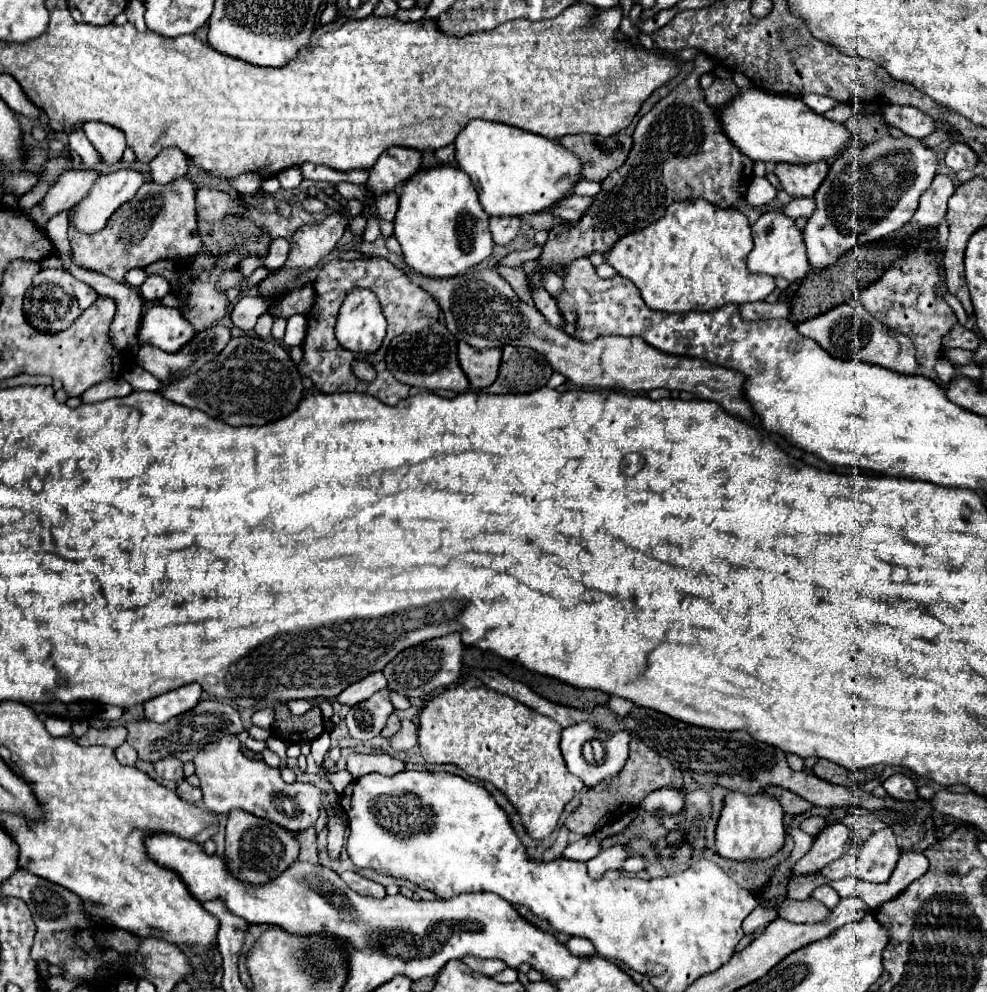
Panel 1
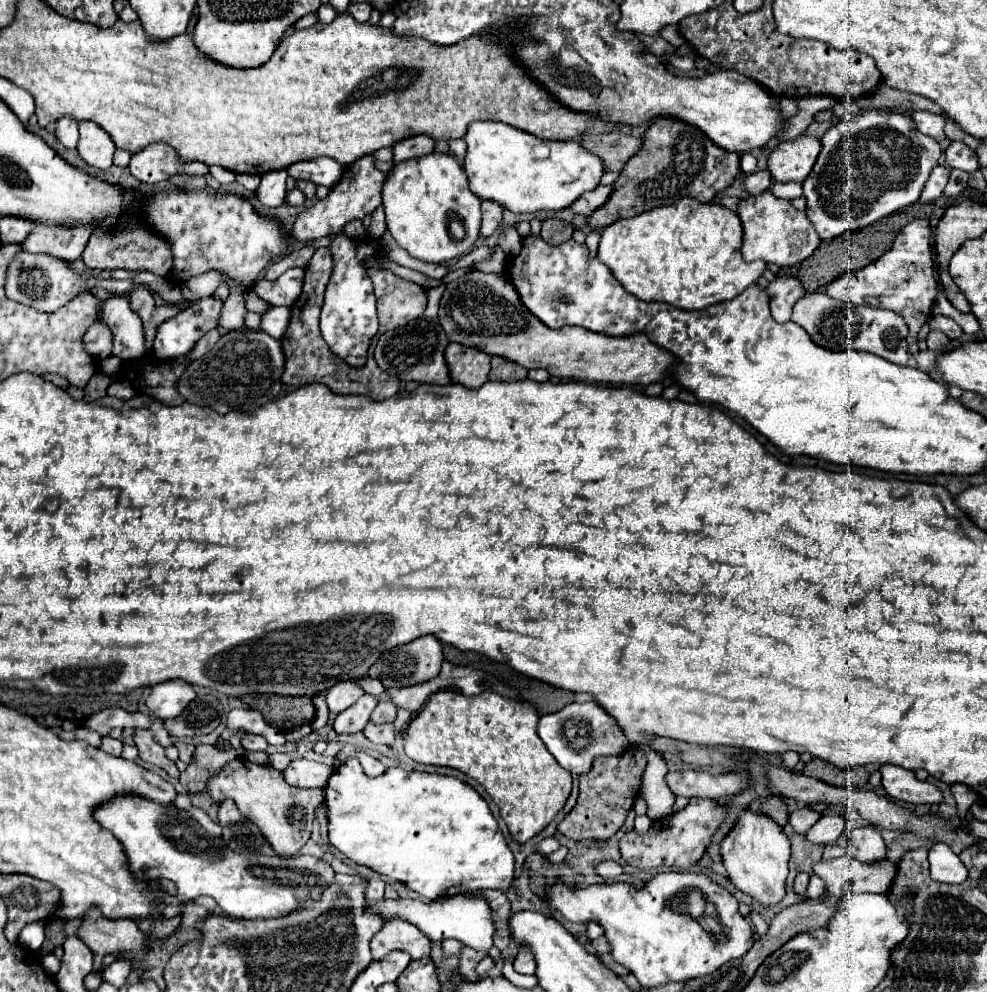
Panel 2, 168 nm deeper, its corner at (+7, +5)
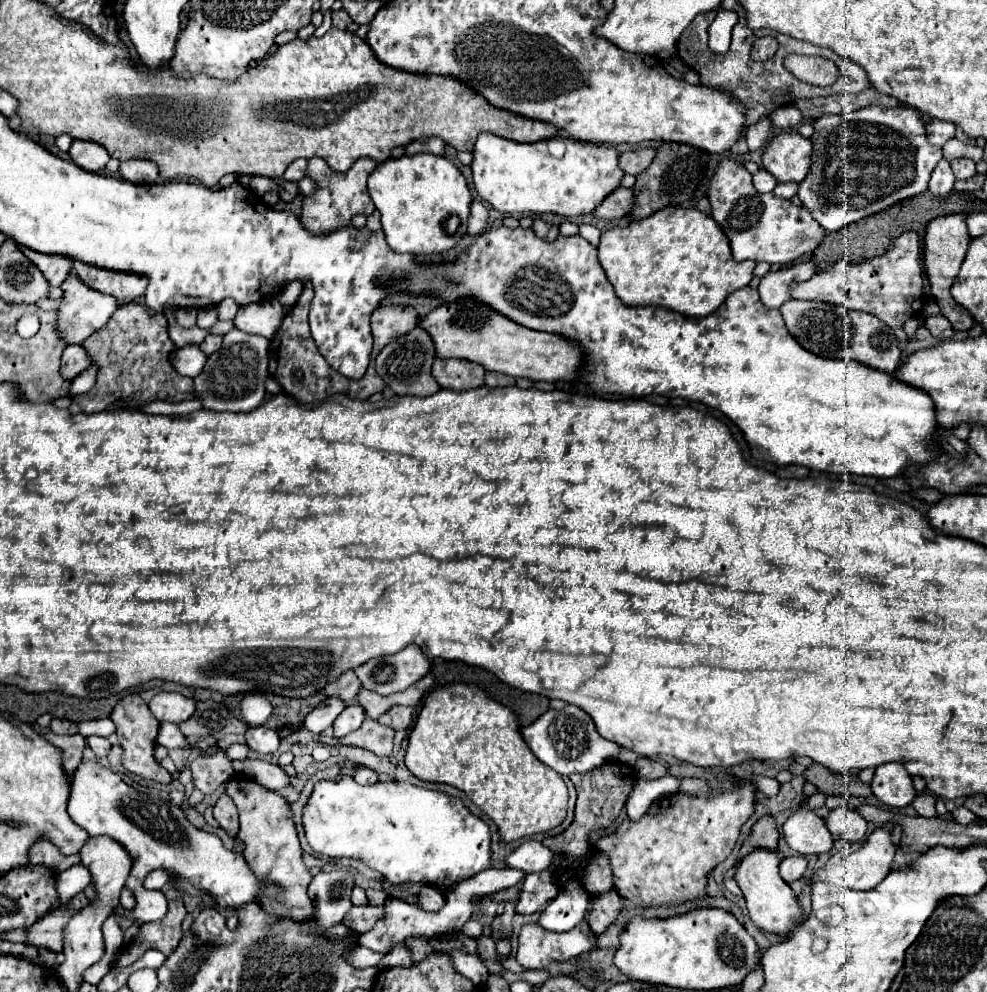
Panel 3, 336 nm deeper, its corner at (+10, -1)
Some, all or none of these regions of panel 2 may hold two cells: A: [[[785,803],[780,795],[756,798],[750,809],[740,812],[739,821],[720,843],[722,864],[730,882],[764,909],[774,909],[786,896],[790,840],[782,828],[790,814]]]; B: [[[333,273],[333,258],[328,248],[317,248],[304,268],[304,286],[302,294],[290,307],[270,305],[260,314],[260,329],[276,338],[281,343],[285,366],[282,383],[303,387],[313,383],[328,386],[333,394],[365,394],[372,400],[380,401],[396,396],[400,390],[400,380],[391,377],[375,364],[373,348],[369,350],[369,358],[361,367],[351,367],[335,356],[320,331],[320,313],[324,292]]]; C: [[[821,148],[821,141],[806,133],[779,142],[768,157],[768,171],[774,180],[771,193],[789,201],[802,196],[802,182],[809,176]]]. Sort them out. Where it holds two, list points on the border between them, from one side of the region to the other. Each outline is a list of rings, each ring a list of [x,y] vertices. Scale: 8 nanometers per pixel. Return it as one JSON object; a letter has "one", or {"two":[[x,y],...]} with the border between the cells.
{"A":{"two":[[749,809],[770,817],[781,828]]},"B":{"two":[[290,307],[288,325],[280,340]]},"C":{"two":[[774,181],[798,181],[801,183]]}}

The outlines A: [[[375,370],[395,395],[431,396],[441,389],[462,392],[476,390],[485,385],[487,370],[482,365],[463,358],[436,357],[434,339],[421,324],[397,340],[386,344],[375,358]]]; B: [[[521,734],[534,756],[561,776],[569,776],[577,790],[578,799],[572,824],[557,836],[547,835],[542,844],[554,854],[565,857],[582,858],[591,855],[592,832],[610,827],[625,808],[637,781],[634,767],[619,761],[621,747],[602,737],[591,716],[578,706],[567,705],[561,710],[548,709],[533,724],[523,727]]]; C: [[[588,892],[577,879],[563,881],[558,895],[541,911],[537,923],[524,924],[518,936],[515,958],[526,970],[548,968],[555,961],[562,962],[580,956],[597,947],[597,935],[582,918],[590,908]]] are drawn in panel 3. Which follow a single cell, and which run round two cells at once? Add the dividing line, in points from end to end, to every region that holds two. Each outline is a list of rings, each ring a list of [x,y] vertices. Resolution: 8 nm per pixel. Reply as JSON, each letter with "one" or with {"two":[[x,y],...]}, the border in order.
{"A":{"two":[[435,356],[430,371],[441,388]]},"B":{"two":[[618,761],[602,763],[584,773],[568,775]]},"C":{"two":[[582,922],[570,929],[560,931],[548,930],[536,923]]}}

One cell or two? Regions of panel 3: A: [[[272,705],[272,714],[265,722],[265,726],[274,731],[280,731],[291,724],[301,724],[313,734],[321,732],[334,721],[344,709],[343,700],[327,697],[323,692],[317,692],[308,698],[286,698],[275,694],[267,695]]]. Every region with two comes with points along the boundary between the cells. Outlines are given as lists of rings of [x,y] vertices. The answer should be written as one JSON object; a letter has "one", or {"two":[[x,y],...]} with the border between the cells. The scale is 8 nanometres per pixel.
{"A":{"two":[[326,696],[303,720],[303,724]]}}

